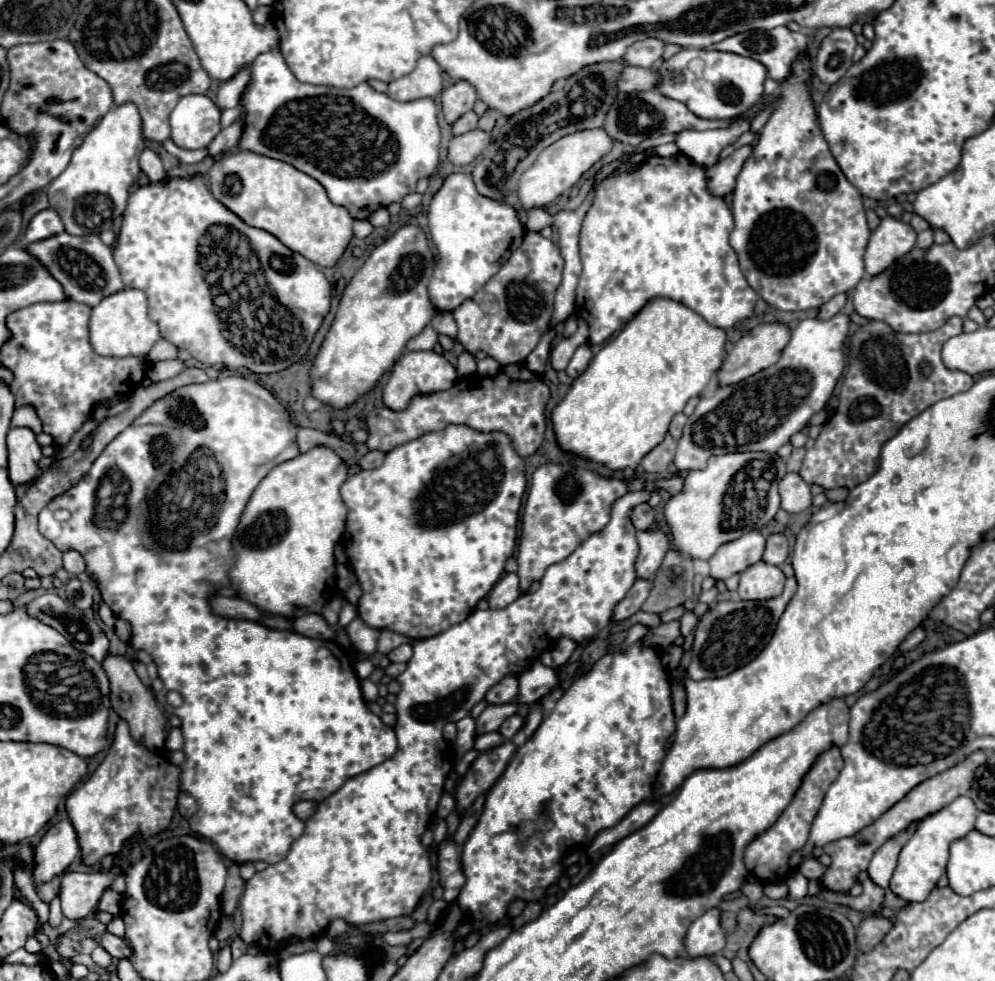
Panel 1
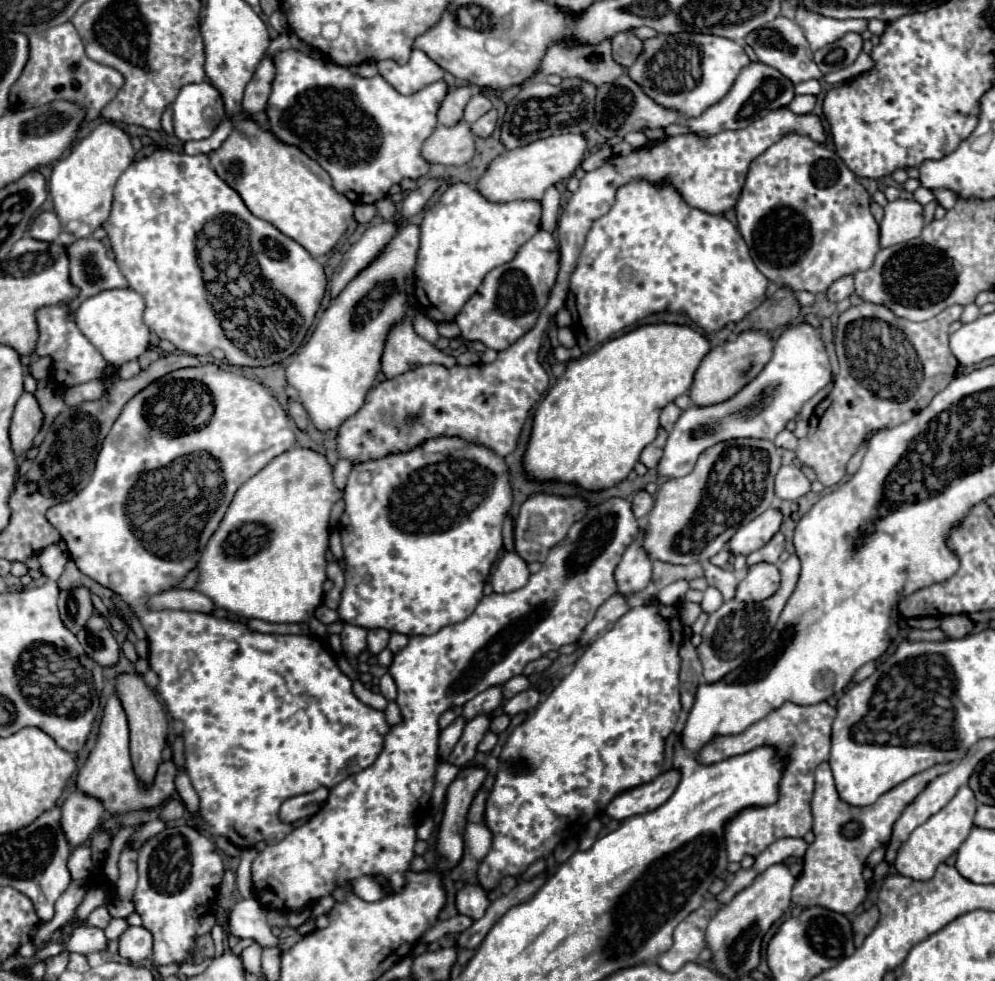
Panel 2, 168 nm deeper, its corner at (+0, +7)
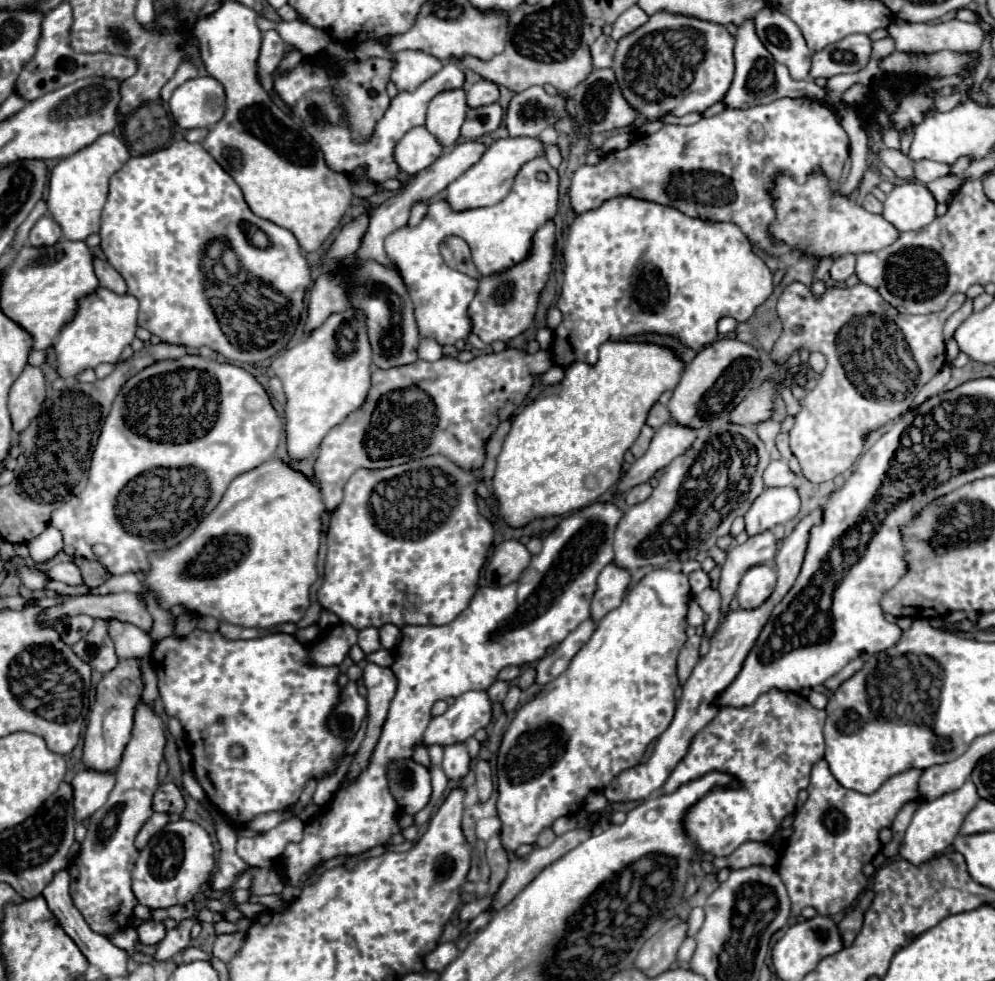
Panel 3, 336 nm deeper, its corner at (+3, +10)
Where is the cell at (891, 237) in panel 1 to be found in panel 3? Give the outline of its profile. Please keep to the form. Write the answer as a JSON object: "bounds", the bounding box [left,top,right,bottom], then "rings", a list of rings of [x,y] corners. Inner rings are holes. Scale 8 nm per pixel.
{"bounds":[883,183,935,231],"rings":[[[923,183],[897,185],[883,203],[883,217],[897,231],[915,231],[935,219],[935,199]]]}

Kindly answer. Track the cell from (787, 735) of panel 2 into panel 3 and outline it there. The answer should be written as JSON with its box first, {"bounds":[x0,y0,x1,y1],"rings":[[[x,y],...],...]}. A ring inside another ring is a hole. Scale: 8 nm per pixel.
{"bounds":[663,691,827,857],"rings":[[[769,691],[757,699],[751,707],[723,707],[717,717],[699,731],[689,747],[689,753],[681,759],[681,763],[675,767],[671,777],[667,779],[663,793],[671,793],[677,787],[709,773],[709,771],[725,771],[735,775],[741,781],[741,789],[723,789],[715,787],[709,791],[699,803],[695,803],[687,817],[685,817],[685,829],[687,835],[707,853],[715,857],[723,857],[733,853],[739,845],[745,841],[765,841],[769,839],[777,825],[789,815],[791,809],[795,809],[797,793],[809,785],[809,773],[811,767],[823,757],[823,725],[825,725],[827,713],[823,709],[815,709],[803,695],[799,693],[783,693],[783,691]]]}

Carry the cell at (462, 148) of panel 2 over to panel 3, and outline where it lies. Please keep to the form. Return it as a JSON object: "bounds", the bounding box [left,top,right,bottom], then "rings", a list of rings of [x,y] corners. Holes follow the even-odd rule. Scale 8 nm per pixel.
{"bounds":[395,127,445,175],"rings":[[[413,127],[397,145],[395,159],[401,171],[417,175],[425,167],[429,167],[443,153],[443,149],[445,147],[437,141],[435,135],[427,131],[427,127]]]}

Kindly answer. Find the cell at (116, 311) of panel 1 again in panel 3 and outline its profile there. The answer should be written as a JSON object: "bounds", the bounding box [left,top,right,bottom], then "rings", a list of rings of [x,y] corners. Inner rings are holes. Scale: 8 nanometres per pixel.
{"bounds":[53,287,139,377],"rings":[[[97,287],[93,293],[81,297],[75,309],[75,317],[65,323],[53,345],[59,365],[57,373],[61,377],[73,377],[87,367],[95,369],[99,363],[117,363],[123,349],[135,339],[137,309],[139,301],[133,295],[119,295],[105,287]]]}

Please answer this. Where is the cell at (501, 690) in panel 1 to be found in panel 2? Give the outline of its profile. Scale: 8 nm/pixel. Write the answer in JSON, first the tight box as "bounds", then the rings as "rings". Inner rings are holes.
{"bounds":[462,686,502,722],"rings":[[[498,686],[494,688],[488,688],[486,692],[478,694],[476,698],[468,700],[464,706],[462,706],[462,718],[468,722],[480,714],[486,714],[486,716],[492,716],[496,712],[496,708],[500,708],[502,704],[502,690]]]}

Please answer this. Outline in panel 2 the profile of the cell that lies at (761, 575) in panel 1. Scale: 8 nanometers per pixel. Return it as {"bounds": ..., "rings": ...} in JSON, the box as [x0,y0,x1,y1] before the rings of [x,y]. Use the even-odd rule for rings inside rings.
{"bounds":[736,564,780,602],"rings":[[[754,564],[748,568],[746,578],[740,582],[736,598],[742,602],[762,602],[770,598],[780,586],[780,572],[774,564]]]}

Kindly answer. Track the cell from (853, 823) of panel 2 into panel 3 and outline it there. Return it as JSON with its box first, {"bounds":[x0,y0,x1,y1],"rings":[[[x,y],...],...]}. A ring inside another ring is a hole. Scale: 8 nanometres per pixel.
{"bounds":[777,759,921,915],"rings":[[[825,759],[813,765],[811,783],[807,787],[809,799],[799,809],[793,821],[793,835],[787,839],[777,861],[777,871],[787,887],[793,915],[799,915],[805,907],[813,907],[819,915],[835,915],[857,901],[867,885],[863,865],[881,851],[879,831],[891,827],[897,811],[915,799],[921,773],[921,769],[909,769],[887,779],[873,795],[861,795],[841,787]]]}

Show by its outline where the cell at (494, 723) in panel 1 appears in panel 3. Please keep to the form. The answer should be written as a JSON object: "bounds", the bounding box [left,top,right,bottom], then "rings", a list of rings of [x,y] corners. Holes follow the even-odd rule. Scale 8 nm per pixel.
{"bounds":[443,743,471,779],"rings":[[[453,743],[445,747],[445,757],[443,757],[443,771],[447,773],[449,779],[459,779],[469,771],[471,757],[467,753],[465,743]]]}

